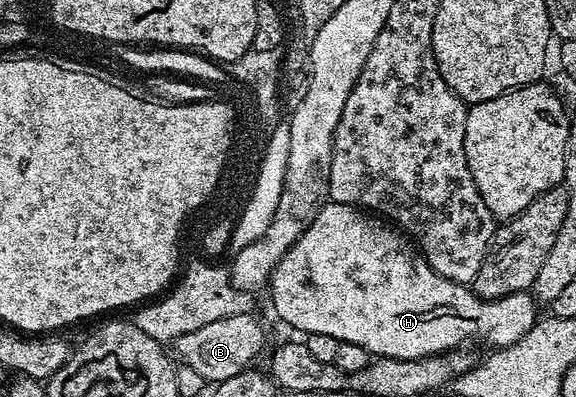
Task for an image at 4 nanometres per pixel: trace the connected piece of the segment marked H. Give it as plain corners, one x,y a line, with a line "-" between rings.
334,202
324,204
322,210
317,214
317,218
313,218
313,222
305,230
305,234
301,234
301,238
297,238
297,242
288,250
285,258
281,258
281,262
275,267
274,274
271,275
270,288
271,304
275,307
276,314
289,327
296,328
297,331
303,332
302,334
329,334
344,344
353,344
369,350
372,357
375,358
388,356
398,360
416,360
426,356
436,356
439,352
451,352
454,348
462,348
468,343
466,340
472,340
475,344
492,344
490,347
495,350
508,348
513,342
521,339
534,326
537,319
537,313
535,313
537,304
530,291
509,294
505,298
497,298
496,300
482,300
471,291
468,285
458,284
449,278
441,278
441,274
434,272
429,266
429,262
423,257
423,253
398,227
392,226
390,223
350,204

